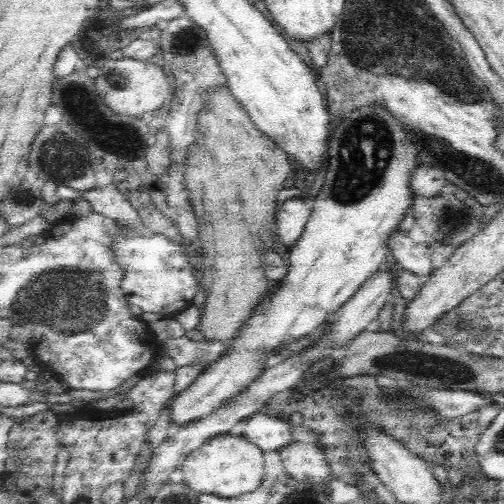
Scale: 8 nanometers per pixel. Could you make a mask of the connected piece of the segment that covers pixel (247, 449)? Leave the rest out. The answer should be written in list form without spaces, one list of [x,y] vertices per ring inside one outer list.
[[[222,433],[193,450],[182,465],[182,483],[198,494],[215,494],[220,498],[234,498],[256,490],[262,482],[264,460],[261,448],[243,436]]]

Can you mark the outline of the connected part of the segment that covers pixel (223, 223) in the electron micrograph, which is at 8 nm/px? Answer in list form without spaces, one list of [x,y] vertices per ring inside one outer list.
[[[220,85],[208,91],[203,109],[197,114],[195,134],[196,140],[187,150],[184,184],[199,224],[204,264],[200,284],[205,290],[207,302],[197,328],[206,337],[206,342],[229,342],[236,338],[244,324],[248,324],[247,318],[255,311],[256,305],[269,289],[261,260],[263,250],[266,247],[283,250],[277,242],[274,228],[276,196],[290,176],[292,160],[282,148],[256,129],[256,125],[227,85]]]

